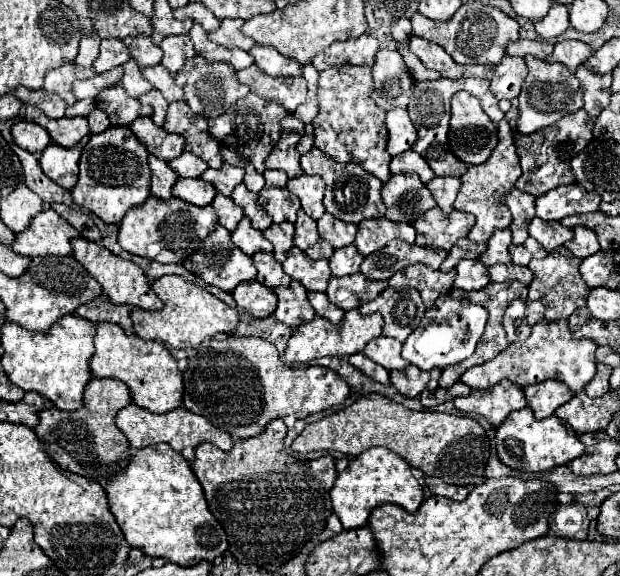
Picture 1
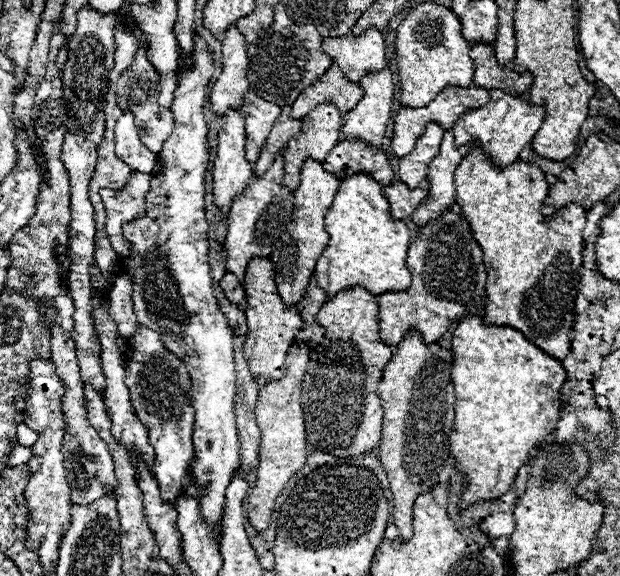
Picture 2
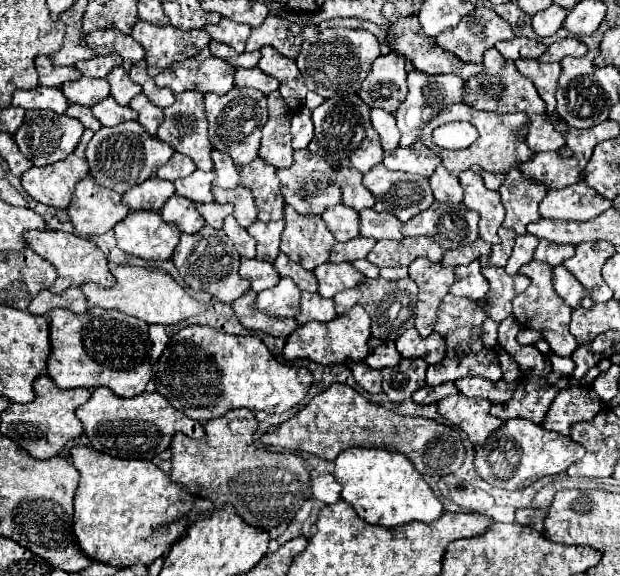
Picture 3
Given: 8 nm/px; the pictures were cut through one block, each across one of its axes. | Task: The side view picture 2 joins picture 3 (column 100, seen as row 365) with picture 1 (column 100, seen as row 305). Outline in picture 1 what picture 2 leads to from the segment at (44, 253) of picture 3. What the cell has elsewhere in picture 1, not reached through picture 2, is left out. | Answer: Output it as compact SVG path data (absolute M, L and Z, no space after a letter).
M82 236L72 240L72 248L74 248L74 258L100 282L104 294L114 304L128 304L128 306L136 306L136 308L144 308L144 310L162 310L164 308L164 302L152 292L152 288L146 280L146 274L138 264L124 260L124 258L112 254L110 250L106 250L104 246L90 242Z

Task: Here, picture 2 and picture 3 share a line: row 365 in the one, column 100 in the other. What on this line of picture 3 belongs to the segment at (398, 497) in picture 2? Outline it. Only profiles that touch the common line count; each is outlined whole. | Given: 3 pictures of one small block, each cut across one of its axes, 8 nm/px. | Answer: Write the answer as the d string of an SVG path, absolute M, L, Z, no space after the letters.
M96 388L90 396L90 400L76 410L78 420L84 424L84 434L88 436L90 444L104 454L116 456L116 458L140 458L140 460L152 460L160 452L164 452L170 446L170 440L176 432L182 432L190 438L202 438L204 426L176 408L170 406L170 402L154 392L144 392L142 396L134 398L120 398L114 392L106 388Z

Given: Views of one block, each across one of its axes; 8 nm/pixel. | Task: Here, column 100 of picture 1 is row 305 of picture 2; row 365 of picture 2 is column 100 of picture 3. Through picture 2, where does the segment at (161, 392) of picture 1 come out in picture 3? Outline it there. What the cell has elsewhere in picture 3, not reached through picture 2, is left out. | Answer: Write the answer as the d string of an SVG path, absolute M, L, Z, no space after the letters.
M56 308L50 318L50 342L52 354L48 358L46 374L58 384L58 388L110 388L120 398L134 398L146 392L146 384L152 378L150 350L152 342L148 326L118 310L90 308L86 314L74 314L66 308Z

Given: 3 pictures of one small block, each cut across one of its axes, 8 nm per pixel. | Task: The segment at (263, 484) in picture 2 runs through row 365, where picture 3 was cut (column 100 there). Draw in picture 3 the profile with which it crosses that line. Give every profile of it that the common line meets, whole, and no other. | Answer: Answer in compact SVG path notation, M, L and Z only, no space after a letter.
M116 266L112 268L112 274L116 278L116 284L112 288L102 288L94 282L84 284L82 292L88 300L90 306L100 306L100 308L112 308L126 312L130 316L136 316L138 320L146 324L178 324L186 318L192 318L200 312L206 310L204 304L196 302L168 272L158 270L158 268L138 268L138 266Z

